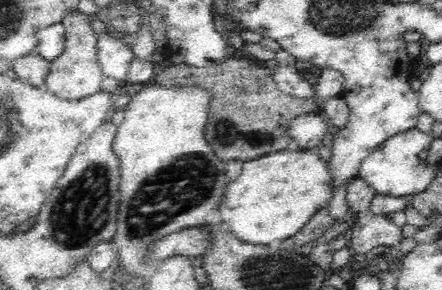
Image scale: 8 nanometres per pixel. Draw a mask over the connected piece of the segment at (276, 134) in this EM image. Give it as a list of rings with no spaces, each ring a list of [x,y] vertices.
[[[228,57],[224,63],[214,67],[193,67],[180,65],[155,65],[154,83],[171,86],[172,84],[198,84],[210,88],[214,99],[210,109],[210,125],[206,129],[206,137],[210,137],[210,145],[221,160],[250,161],[264,157],[270,153],[292,148],[293,141],[288,135],[288,124],[302,114],[321,110],[317,98],[300,99],[282,93],[274,85],[264,85],[264,79],[271,76],[272,71],[262,67],[254,68],[254,64],[245,64],[239,59]]]

